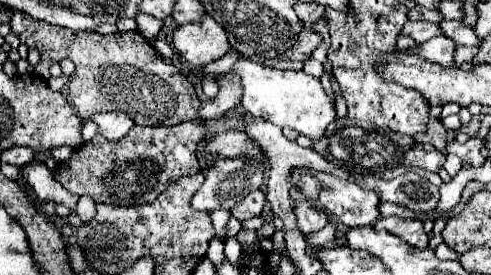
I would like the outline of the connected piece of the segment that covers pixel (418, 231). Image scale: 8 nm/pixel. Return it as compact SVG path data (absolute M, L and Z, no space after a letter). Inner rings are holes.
M385 216L385 218L379 218L373 228L387 230L387 232L399 236L401 240L409 242L415 248L425 248L429 244L429 236L423 230L423 222L417 218L407 220L407 218L399 218L399 216Z

